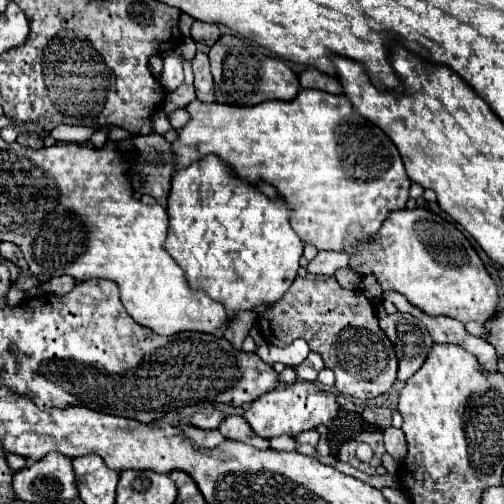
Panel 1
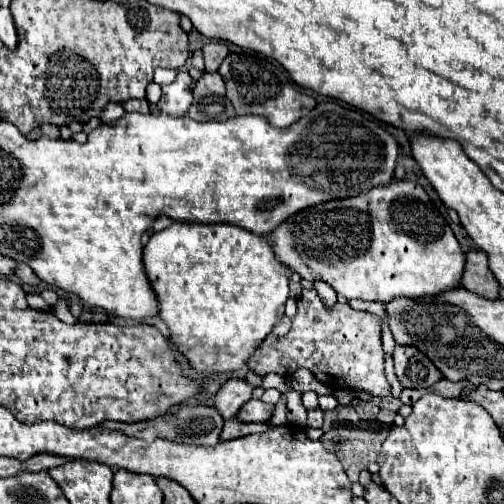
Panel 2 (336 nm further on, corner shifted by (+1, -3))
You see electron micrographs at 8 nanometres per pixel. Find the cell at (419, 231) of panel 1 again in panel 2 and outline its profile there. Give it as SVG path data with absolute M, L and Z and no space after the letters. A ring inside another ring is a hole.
M390 180L386 186L376 186L374 190L366 192L366 194L358 194L358 196L350 196L350 198L342 198L342 200L334 200L334 202L322 202L322 206L310 206L310 210L300 210L300 214L294 214L294 218L288 218L286 222L282 222L282 226L278 226L278 230L272 230L270 234L266 234L266 238L268 238L276 258L280 260L280 264L286 264L292 272L298 272L304 280L328 282L338 294L344 294L348 300L360 298L360 300L388 302L390 298L398 298L398 296L420 298L420 296L440 294L440 292L460 286L460 278L462 278L462 270L464 270L464 262L466 262L464 252L462 252L454 232L450 230L448 222L444 220L444 216L432 204L426 190L418 182L410 182L410 180Z

